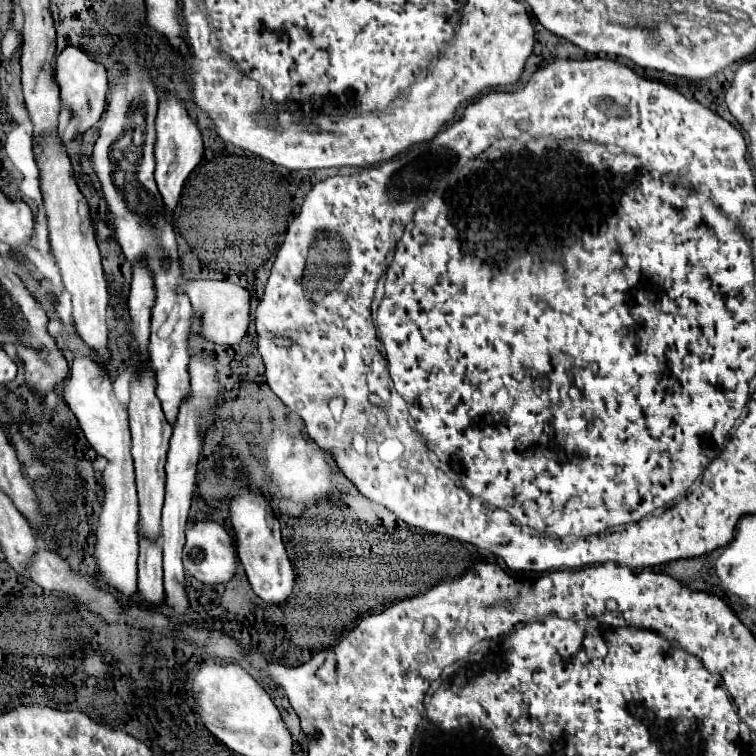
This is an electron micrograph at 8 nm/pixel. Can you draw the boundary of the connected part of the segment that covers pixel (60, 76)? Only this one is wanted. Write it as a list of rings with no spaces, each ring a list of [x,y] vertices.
[[[66,47],[54,63],[54,81],[60,87],[60,101],[62,105],[78,119],[76,133],[86,133],[90,127],[94,127],[106,107],[106,93],[108,93],[108,77],[106,69],[90,59],[82,49],[78,47]]]

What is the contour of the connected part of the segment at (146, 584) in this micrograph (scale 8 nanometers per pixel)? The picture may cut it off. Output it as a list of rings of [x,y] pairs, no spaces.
[[[142,531],[140,535],[140,559],[138,559],[138,595],[148,603],[148,605],[158,605],[164,599],[164,587],[162,587],[162,547],[144,537]]]

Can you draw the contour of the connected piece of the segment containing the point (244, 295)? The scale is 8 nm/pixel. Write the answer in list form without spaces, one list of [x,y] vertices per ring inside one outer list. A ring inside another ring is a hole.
[[[186,281],[182,283],[182,291],[190,295],[192,303],[192,333],[204,337],[206,341],[218,345],[236,345],[248,329],[250,323],[250,293],[228,281]]]

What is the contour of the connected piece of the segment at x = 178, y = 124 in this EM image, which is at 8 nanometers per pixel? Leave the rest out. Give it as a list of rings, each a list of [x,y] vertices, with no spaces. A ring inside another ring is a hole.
[[[170,97],[168,101],[160,103],[158,107],[158,117],[156,117],[156,185],[162,195],[162,203],[166,201],[166,213],[174,213],[176,201],[180,197],[180,191],[184,187],[184,181],[192,173],[192,169],[200,163],[202,159],[202,135],[196,127],[196,123],[188,117],[188,111],[184,105],[176,99]]]

